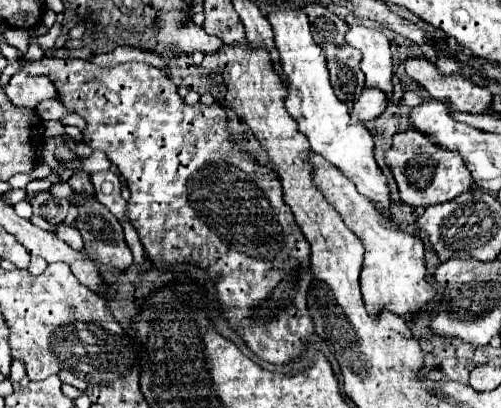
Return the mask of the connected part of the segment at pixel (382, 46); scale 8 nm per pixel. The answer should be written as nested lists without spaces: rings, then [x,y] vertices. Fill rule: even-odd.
[[[353,25],[347,33],[347,43],[363,53],[361,59],[361,71],[365,73],[367,87],[375,87],[387,95],[387,99],[393,97],[393,63],[391,63],[391,49],[385,33],[379,33],[375,29]]]

